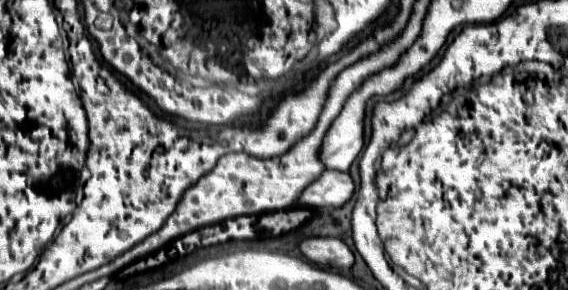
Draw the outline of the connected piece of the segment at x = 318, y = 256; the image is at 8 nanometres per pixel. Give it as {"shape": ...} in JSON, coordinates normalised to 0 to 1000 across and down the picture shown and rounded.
{"shape":[[[539,821],[528,862],[563,917],[592,931],[616,931],[623,917],[623,876],[599,821]]]}

